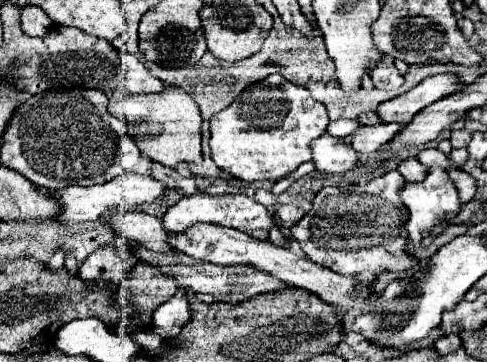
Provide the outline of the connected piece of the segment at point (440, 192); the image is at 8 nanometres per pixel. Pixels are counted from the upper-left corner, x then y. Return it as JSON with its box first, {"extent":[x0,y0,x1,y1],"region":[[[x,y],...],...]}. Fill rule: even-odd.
{"extent":[401,168,461,242],"region":[[[431,168],[425,182],[407,182],[407,186],[401,190],[401,200],[409,210],[409,222],[407,222],[407,230],[409,230],[409,238],[413,242],[421,242],[423,234],[429,232],[437,222],[449,218],[447,214],[455,214],[461,206],[459,196],[457,196],[457,188],[455,184],[447,178],[447,170],[443,168]]]}

